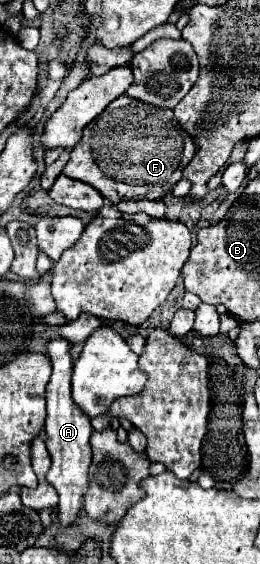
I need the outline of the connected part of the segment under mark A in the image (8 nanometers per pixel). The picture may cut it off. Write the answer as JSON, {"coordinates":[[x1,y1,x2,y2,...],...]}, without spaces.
{"coordinates":[[49,340,47,342,47,356,53,364,53,376,47,384,47,418,45,418,45,444,51,456,51,468,47,472,47,482,57,490,59,504,57,504,57,520,61,528,69,528,83,508,83,496,87,492,87,470,91,466,91,444,89,438,93,434,89,416,75,404,71,398,71,374,73,374,73,358,71,358,71,344,67,340]]}

